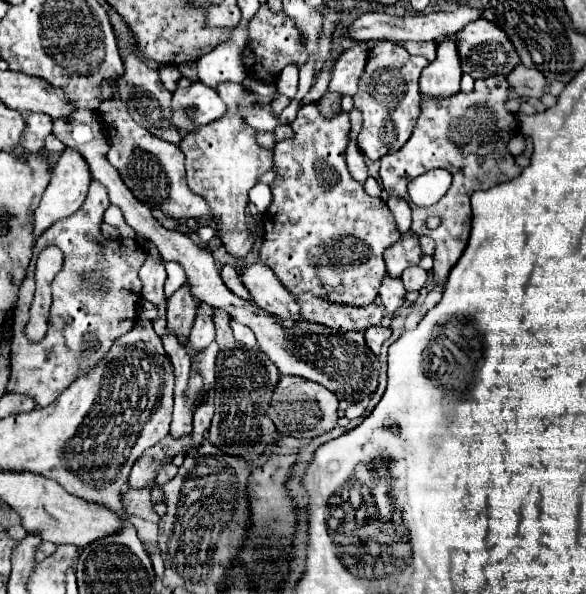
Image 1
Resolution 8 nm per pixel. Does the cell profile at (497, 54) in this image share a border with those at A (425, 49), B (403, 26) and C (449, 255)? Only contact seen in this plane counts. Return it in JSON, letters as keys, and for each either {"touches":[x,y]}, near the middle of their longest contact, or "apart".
{"A":"apart","B":{"touches":[465,26]},"C":{"touches":[491,76]}}

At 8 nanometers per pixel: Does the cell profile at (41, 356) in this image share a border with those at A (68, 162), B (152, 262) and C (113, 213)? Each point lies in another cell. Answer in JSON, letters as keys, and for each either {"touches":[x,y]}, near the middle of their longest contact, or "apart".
{"A":{"touches":[70,213]},"B":{"touches":[140,277]},"C":{"touches":[128,238]}}

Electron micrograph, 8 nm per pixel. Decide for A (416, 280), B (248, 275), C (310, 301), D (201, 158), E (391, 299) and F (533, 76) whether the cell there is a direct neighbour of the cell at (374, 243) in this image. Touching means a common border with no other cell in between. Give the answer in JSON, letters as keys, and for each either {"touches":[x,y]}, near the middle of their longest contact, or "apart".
{"A":"apart","B":{"touches":[278,279]},"C":{"touches":[332,301]},"D":{"touches":[272,159]},"E":{"touches":[380,284]},"F":"apart"}

